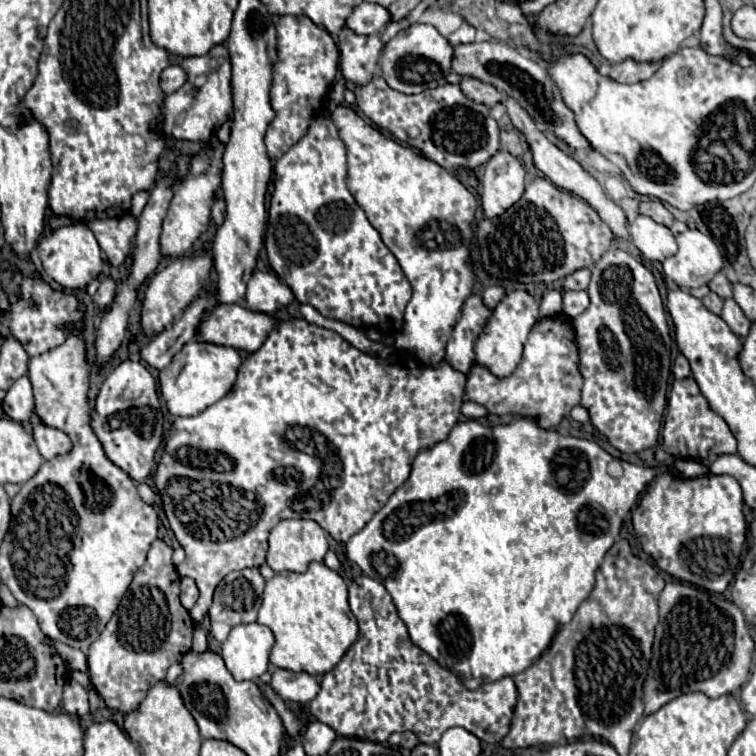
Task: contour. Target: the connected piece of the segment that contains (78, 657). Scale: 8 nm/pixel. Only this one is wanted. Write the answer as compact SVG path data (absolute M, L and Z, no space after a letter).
M45 636L43 642L47 645L53 645L71 669L87 671L87 657L85 657L85 653L83 653L83 651L73 649L73 647L69 647L69 645L63 645L63 643L57 643L57 641L54 641L47 636Z

